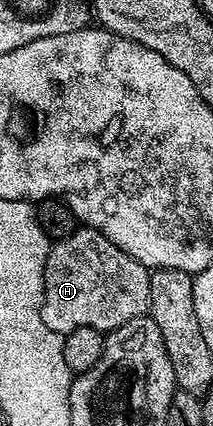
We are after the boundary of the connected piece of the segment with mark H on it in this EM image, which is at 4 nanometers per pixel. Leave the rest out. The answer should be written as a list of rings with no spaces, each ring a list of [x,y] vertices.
[[[86,225],[80,226],[64,239],[54,240],[51,251],[45,261],[45,277],[43,278],[43,308],[41,317],[49,329],[64,337],[73,329],[88,327],[104,333],[110,333],[133,321],[137,317],[147,315],[151,305],[151,271],[141,265],[129,253],[125,253],[109,237]]]

